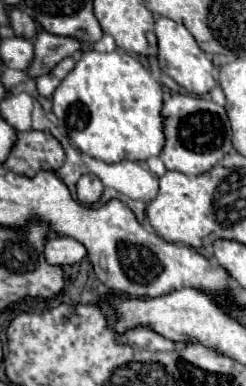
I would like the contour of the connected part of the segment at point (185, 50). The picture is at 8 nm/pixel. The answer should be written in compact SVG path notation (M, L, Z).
M158 17L154 33L158 37L158 59L160 59L160 69L170 75L180 87L184 87L192 95L204 95L210 93L216 87L216 81L212 77L212 61L206 57L206 53L198 47L196 39L190 35L190 31L172 19Z

